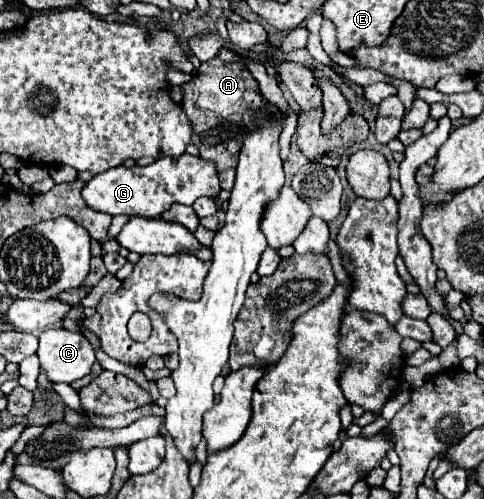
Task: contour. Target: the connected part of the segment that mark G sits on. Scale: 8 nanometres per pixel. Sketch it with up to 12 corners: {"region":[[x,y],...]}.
{"region":[[184,153],[118,165],[82,189],[94,211],[160,217],[216,199],[216,165]]}

